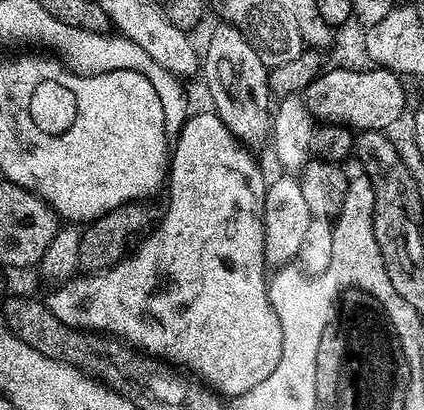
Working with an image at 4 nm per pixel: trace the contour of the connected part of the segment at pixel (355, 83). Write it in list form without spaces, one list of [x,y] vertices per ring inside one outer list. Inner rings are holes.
[[[385,68],[327,69],[304,92],[306,109],[319,123],[336,122],[354,132],[386,132],[406,110],[403,79]]]

